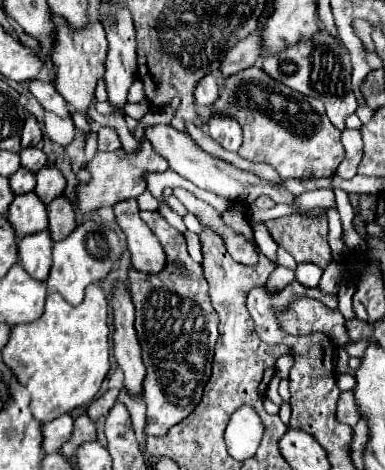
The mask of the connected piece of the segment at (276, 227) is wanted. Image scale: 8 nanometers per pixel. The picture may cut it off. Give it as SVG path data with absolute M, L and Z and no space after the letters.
M300 214L264 222L274 242L286 248L296 262L310 262L322 270L332 262L326 218L304 218Z

